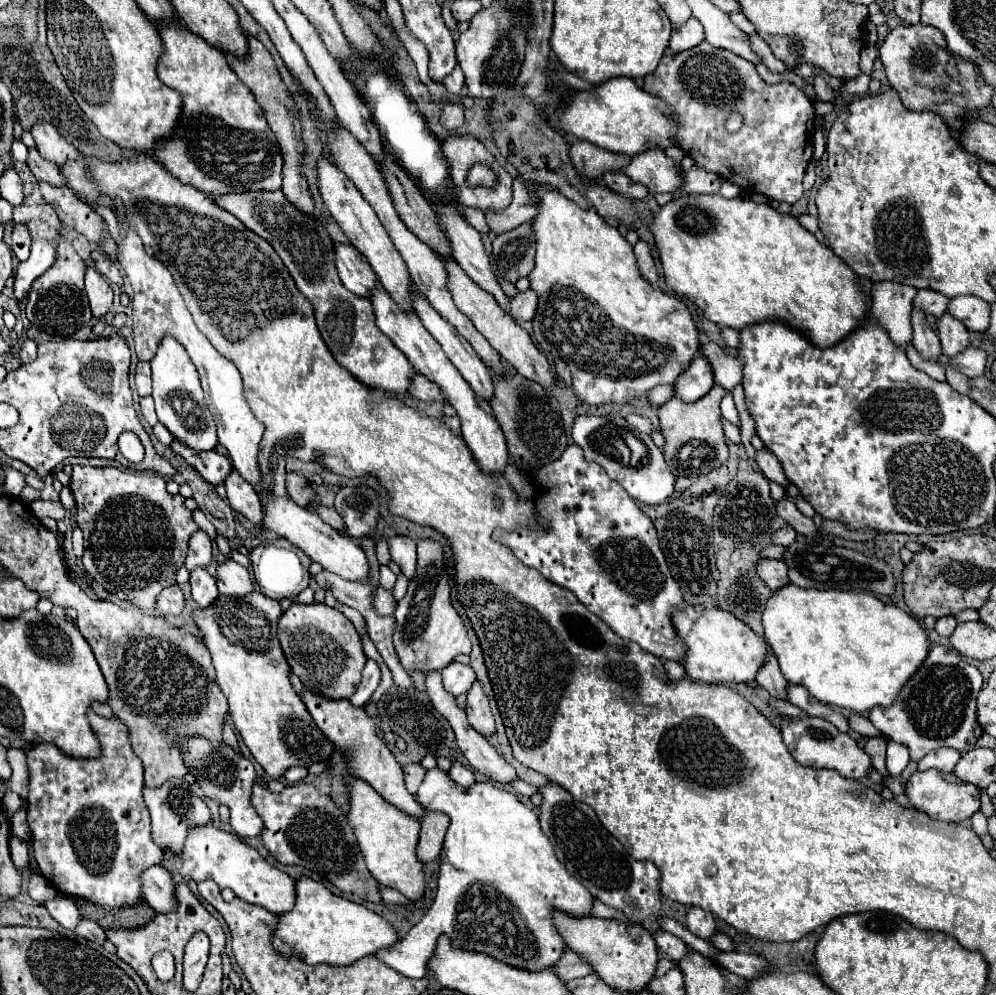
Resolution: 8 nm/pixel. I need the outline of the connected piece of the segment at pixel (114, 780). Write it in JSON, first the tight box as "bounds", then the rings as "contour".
{"bounds":[26,710,162,908],"contour":[[[94,710],[86,714],[92,732],[100,742],[98,758],[72,758],[58,746],[36,744],[26,752],[30,772],[30,796],[28,796],[28,826],[32,832],[34,860],[42,876],[62,894],[80,896],[102,908],[132,906],[142,900],[138,876],[142,870],[154,866],[162,858],[162,850],[150,836],[150,816],[142,800],[142,762],[130,746],[128,726],[118,718],[102,718]]]}

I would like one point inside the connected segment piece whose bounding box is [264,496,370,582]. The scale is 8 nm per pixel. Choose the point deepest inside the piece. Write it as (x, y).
(337, 553)

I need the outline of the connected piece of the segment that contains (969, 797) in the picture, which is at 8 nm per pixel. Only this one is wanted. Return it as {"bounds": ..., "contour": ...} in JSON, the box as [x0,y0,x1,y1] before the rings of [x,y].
{"bounds":[906,770,980,822],"contour":[[[938,770],[914,772],[906,782],[906,796],[916,810],[942,822],[962,822],[980,810],[980,790],[974,784],[962,782],[954,774],[950,778],[948,774],[940,774]]]}

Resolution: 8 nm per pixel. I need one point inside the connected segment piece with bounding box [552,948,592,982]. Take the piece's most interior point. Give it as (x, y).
(569, 966)

